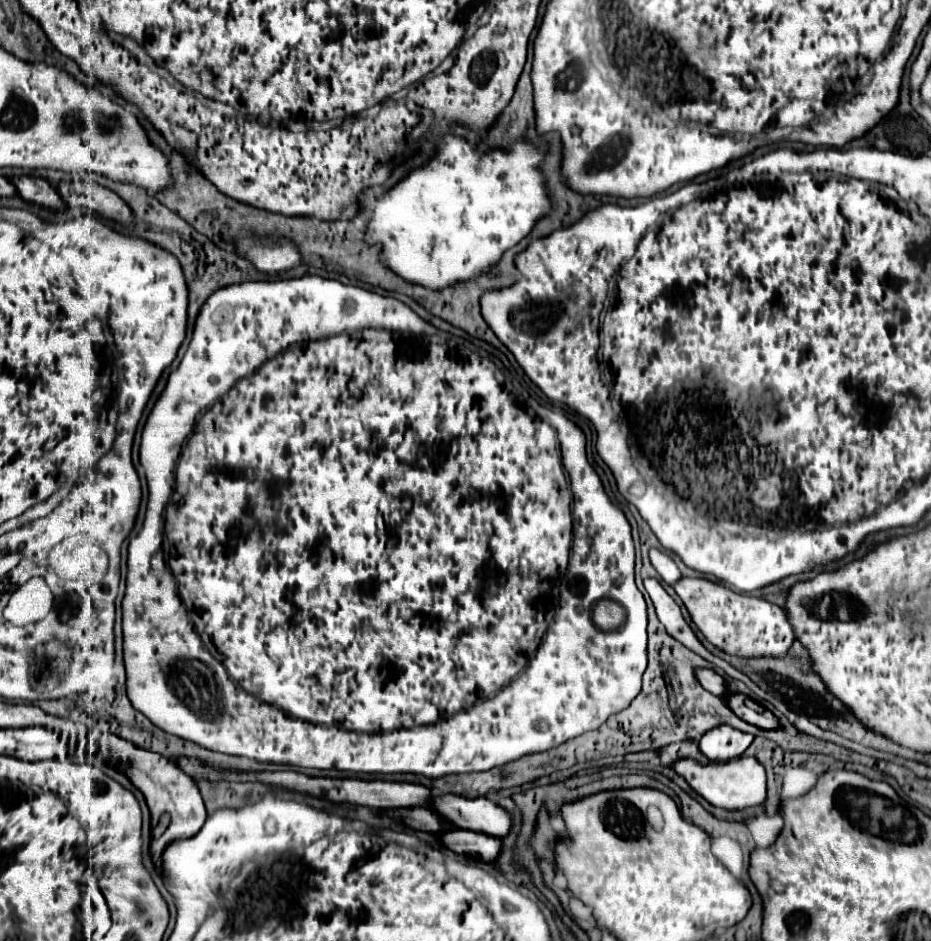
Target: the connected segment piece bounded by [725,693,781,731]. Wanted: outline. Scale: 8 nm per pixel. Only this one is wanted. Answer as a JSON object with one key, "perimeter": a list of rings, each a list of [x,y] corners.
{"perimeter":[[[735,693],[735,695],[729,695],[725,699],[725,703],[731,707],[733,713],[737,713],[737,717],[741,717],[743,721],[759,727],[759,729],[779,729],[779,719],[767,711],[761,703],[753,701],[751,697],[743,695],[743,693]]]}

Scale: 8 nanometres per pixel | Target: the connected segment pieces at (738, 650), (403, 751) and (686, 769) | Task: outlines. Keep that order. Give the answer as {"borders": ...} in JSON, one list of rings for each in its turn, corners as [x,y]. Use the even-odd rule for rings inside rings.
{"borders":[[[[679,577],[671,583],[671,587],[681,597],[697,629],[707,637],[711,645],[725,651],[727,655],[783,657],[789,653],[795,641],[795,631],[787,619],[787,613],[765,599],[739,595],[708,579]]],[[[307,275],[307,276],[304,276],[304,277],[301,277],[301,278],[291,278],[291,279],[277,279],[277,281],[249,281],[249,282],[244,282],[244,283],[239,283],[239,285],[229,285],[229,287],[223,287],[223,289],[217,289],[217,291],[215,291],[215,293],[211,293],[211,295],[209,295],[209,299],[207,299],[207,301],[205,301],[205,303],[203,303],[203,307],[201,307],[201,311],[199,311],[199,317],[197,317],[197,321],[195,321],[195,329],[193,329],[193,339],[191,339],[191,343],[189,343],[189,347],[187,347],[187,353],[185,353],[185,355],[183,355],[183,361],[181,361],[181,365],[179,365],[179,367],[177,367],[177,369],[175,369],[175,371],[173,371],[173,373],[171,373],[171,375],[169,375],[169,379],[167,379],[167,387],[165,387],[165,391],[163,391],[163,393],[161,393],[161,397],[159,397],[159,399],[157,399],[157,403],[155,403],[155,407],[153,407],[153,411],[151,411],[151,415],[149,415],[149,419],[147,419],[147,423],[145,423],[145,429],[143,429],[143,435],[141,435],[141,447],[139,447],[139,455],[141,455],[141,465],[143,465],[143,469],[145,469],[145,475],[147,475],[147,485],[149,485],[149,501],[147,501],[147,513],[145,513],[145,523],[143,523],[143,529],[141,529],[141,531],[139,531],[139,535],[137,535],[137,537],[135,537],[135,539],[131,539],[131,541],[129,541],[129,557],[127,557],[127,573],[129,573],[129,589],[127,589],[127,591],[125,591],[125,597],[123,597],[123,603],[121,603],[121,605],[123,605],[123,623],[149,623],[149,625],[123,625],[123,659],[125,659],[125,669],[127,669],[127,695],[129,695],[129,701],[131,701],[131,703],[133,703],[133,707],[135,707],[135,709],[137,709],[137,711],[141,711],[141,713],[143,713],[143,715],[145,715],[145,717],[147,717],[147,719],[149,719],[149,721],[153,721],[153,725],[157,725],[157,727],[159,727],[159,729],[163,729],[163,731],[167,731],[167,733],[171,733],[171,735],[177,735],[177,737],[183,737],[183,739],[189,739],[189,741],[193,741],[193,743],[197,743],[197,745],[201,745],[201,747],[207,747],[207,749],[211,749],[211,751],[219,751],[219,753],[225,753],[225,754],[227,754],[227,755],[236,755],[236,756],[241,756],[241,757],[249,757],[249,759],[255,759],[255,761],[261,761],[261,763],[279,763],[279,765],[295,765],[295,767],[315,767],[315,769],[339,769],[339,771],[345,771],[345,769],[347,769],[347,771],[355,771],[355,773],[417,773],[417,775],[425,775],[425,777],[431,777],[431,779],[437,779],[437,777],[443,777],[443,775],[451,775],[451,773],[471,773],[471,771],[489,771],[489,769],[493,769],[493,767],[499,767],[499,765],[505,765],[505,763],[509,763],[509,761],[513,761],[513,759],[519,759],[519,757],[523,757],[523,755],[531,755],[531,753],[541,753],[541,751],[547,751],[547,749],[551,749],[551,747],[557,747],[557,745],[561,745],[561,743],[565,743],[565,741],[569,741],[569,739],[573,739],[573,737],[577,737],[577,735],[583,735],[583,733],[587,733],[587,731],[593,731],[593,729],[597,729],[597,727],[599,727],[599,725],[601,725],[601,723],[605,723],[605,721],[607,721],[607,719],[609,719],[609,717],[611,717],[611,715],[615,715],[615,713],[619,713],[619,711],[623,711],[623,709],[625,709],[625,707],[629,707],[629,703],[631,703],[631,701],[633,701],[633,699],[635,699],[635,697],[637,697],[637,695],[639,695],[639,691],[641,691],[641,677],[643,677],[643,673],[645,673],[645,669],[647,669],[647,655],[645,655],[645,649],[647,649],[647,607],[645,607],[645,599],[643,599],[643,595],[641,595],[641,591],[639,591],[639,589],[637,589],[637,585],[635,585],[635,546],[634,546],[634,542],[633,542],[633,539],[631,539],[631,526],[630,526],[630,524],[629,524],[629,521],[627,521],[627,519],[625,519],[625,515],[623,515],[623,511],[621,511],[621,509],[619,509],[619,507],[615,507],[615,505],[613,505],[613,503],[611,503],[611,501],[609,501],[609,497],[607,497],[607,493],[605,493],[605,489],[603,489],[603,485],[601,485],[601,479],[599,479],[599,475],[597,475],[597,473],[595,473],[595,469],[593,469],[593,467],[591,467],[591,465],[589,465],[589,462],[588,462],[588,460],[587,460],[587,455],[585,455],[585,435],[583,435],[583,431],[581,431],[581,429],[579,429],[579,427],[577,427],[577,425],[573,425],[573,423],[571,423],[571,421],[569,421],[569,419],[568,419],[568,418],[567,418],[567,417],[566,417],[566,416],[565,416],[565,414],[564,414],[564,412],[563,412],[563,411],[562,411],[562,410],[561,410],[561,409],[560,409],[560,408],[556,408],[556,407],[552,407],[552,408],[547,408],[547,407],[545,407],[545,406],[544,406],[544,405],[541,405],[541,404],[539,404],[539,403],[538,403],[538,402],[537,402],[537,401],[536,401],[536,400],[535,400],[535,399],[533,399],[533,398],[532,398],[532,397],[529,397],[529,399],[528,399],[528,402],[526,402],[526,401],[525,401],[525,402],[524,402],[524,404],[523,404],[523,402],[521,402],[521,401],[520,401],[520,402],[519,402],[519,400],[518,400],[518,399],[517,399],[517,398],[516,398],[516,397],[513,397],[513,396],[512,396],[512,395],[511,395],[511,393],[510,393],[510,392],[509,392],[509,391],[508,391],[508,390],[507,390],[507,389],[505,389],[505,388],[506,388],[506,387],[505,387],[505,382],[504,382],[504,380],[505,380],[505,376],[504,376],[504,374],[503,374],[503,373],[502,373],[502,371],[501,371],[501,370],[500,370],[500,369],[498,369],[498,368],[497,368],[497,367],[495,367],[495,363],[493,363],[493,361],[492,361],[492,360],[491,360],[491,359],[490,359],[490,358],[489,358],[489,357],[488,357],[488,356],[487,356],[487,355],[484,355],[484,356],[481,356],[481,354],[482,354],[482,353],[481,353],[481,352],[480,352],[480,349],[479,349],[479,348],[478,348],[478,347],[474,347],[474,348],[473,348],[473,349],[471,349],[471,347],[467,347],[467,345],[465,345],[465,341],[461,341],[461,339],[457,339],[457,337],[451,337],[451,335],[449,335],[449,333],[443,333],[443,331],[439,331],[439,329],[437,329],[437,328],[435,328],[435,327],[434,327],[434,326],[432,326],[432,325],[431,325],[431,324],[430,324],[430,323],[428,323],[428,322],[426,322],[426,321],[424,321],[424,320],[423,320],[423,319],[422,319],[422,318],[421,318],[421,317],[419,317],[419,315],[417,315],[417,313],[413,313],[413,311],[411,311],[411,309],[409,309],[409,307],[407,307],[407,305],[405,305],[405,303],[401,303],[401,301],[397,301],[397,299],[393,299],[393,297],[383,297],[383,295],[377,295],[377,293],[373,293],[373,291],[365,291],[365,289],[364,289],[364,288],[361,288],[361,287],[357,287],[357,286],[353,286],[353,285],[343,285],[343,283],[339,283],[339,281],[337,281],[337,280],[332,280],[332,279],[325,279],[325,278],[323,278],[323,277],[319,277],[319,276],[316,276],[316,275]],[[189,435],[191,435],[191,439],[189,439],[189,443],[187,443],[187,447],[185,447],[185,451],[183,451],[183,457],[181,457],[181,459],[179,459],[179,453],[181,453],[181,447],[183,447],[183,443],[185,443],[185,441],[187,441],[187,437],[189,437]],[[169,495],[171,495],[171,501],[169,501],[169,505],[167,505],[167,513],[165,513],[165,535],[167,535],[167,539],[169,539],[169,547],[171,547],[171,553],[169,553],[169,567],[171,567],[171,571],[173,571],[173,573],[171,573],[171,571],[169,571],[169,569],[167,569],[167,565],[165,565],[165,557],[163,557],[163,545],[161,545],[161,541],[163,541],[163,509],[165,509],[165,503],[167,503],[167,499],[169,499]],[[601,599],[613,599],[613,601],[617,601],[617,603],[621,603],[621,605],[623,605],[623,609],[625,609],[625,611],[627,611],[627,619],[625,619],[625,623],[623,623],[623,625],[621,625],[621,627],[619,627],[619,629],[617,629],[617,631],[607,631],[607,633],[605,633],[605,631],[601,631],[601,629],[599,629],[599,627],[597,627],[597,625],[595,625],[595,621],[593,621],[593,605],[595,605],[595,603],[597,603],[597,601],[601,601]],[[523,665],[527,665],[527,669],[525,669],[525,673],[523,673],[523,675],[521,675],[521,677],[517,677],[517,679],[515,679],[515,681],[513,681],[513,683],[511,683],[511,679],[513,679],[513,677],[515,677],[515,675],[517,675],[517,673],[519,673],[519,671],[521,671],[521,669],[523,669]],[[501,685],[503,685],[503,687],[507,687],[507,689],[503,689],[503,691],[501,691],[501,693],[497,693],[497,695],[495,695],[495,697],[493,697],[493,699],[487,699],[487,697],[489,697],[489,695],[493,695],[493,693],[495,693],[495,691],[499,691],[499,689],[501,689]],[[477,699],[487,699],[487,701],[483,701],[483,703],[479,703],[479,705],[475,705],[475,707],[471,707],[471,705],[473,705],[473,703],[475,703],[475,701],[477,701]]],[[[739,757],[731,759],[727,763],[719,765],[699,765],[693,759],[681,759],[673,763],[673,769],[685,777],[685,781],[711,805],[727,809],[727,811],[739,811],[747,807],[755,807],[765,803],[767,799],[767,775],[765,769],[755,757]]]]}

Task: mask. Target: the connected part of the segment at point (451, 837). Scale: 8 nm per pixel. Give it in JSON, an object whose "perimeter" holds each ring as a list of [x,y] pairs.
{"perimeter":[[[451,829],[441,833],[439,837],[447,849],[463,855],[473,855],[485,863],[493,863],[501,853],[501,841],[497,837],[487,837],[483,833]]]}

